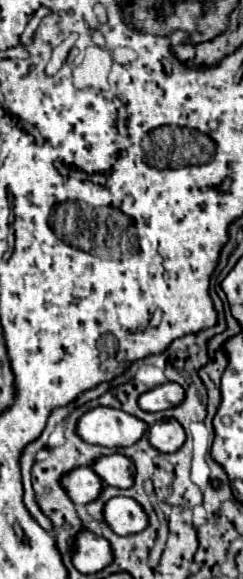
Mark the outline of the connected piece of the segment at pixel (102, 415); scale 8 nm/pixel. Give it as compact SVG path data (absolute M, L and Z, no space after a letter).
M96 408L78 422L78 436L90 444L108 448L126 448L136 444L148 432L148 424L132 414L114 408Z

